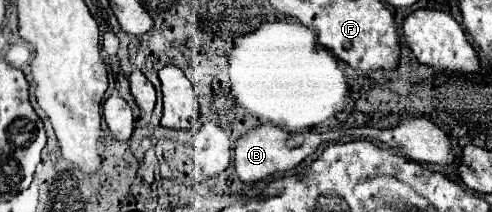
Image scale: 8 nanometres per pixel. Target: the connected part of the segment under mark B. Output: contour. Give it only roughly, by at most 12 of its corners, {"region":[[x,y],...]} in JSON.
{"region":[[274,124],[236,140],[236,174],[256,182],[292,170],[328,133],[292,136]]}

